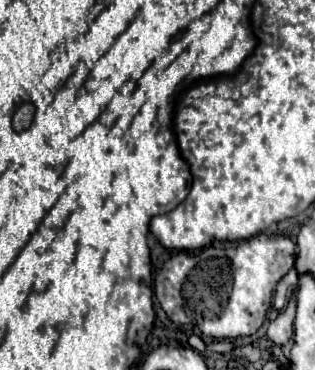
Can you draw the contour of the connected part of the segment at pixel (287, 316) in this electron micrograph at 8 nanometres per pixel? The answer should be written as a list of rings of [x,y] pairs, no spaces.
[[[291,298],[289,304],[269,324],[269,328],[267,328],[269,340],[279,346],[285,346],[293,336],[293,320],[295,320],[295,298]]]

